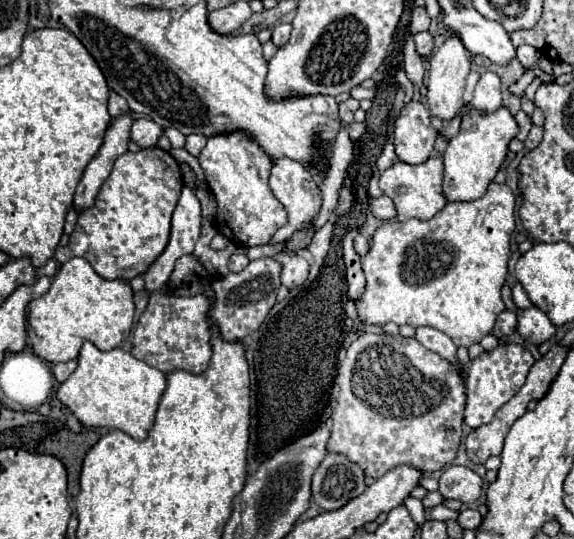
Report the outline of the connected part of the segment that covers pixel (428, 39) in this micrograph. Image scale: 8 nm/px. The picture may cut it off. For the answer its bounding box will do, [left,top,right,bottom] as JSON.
[414,32,434,60]

